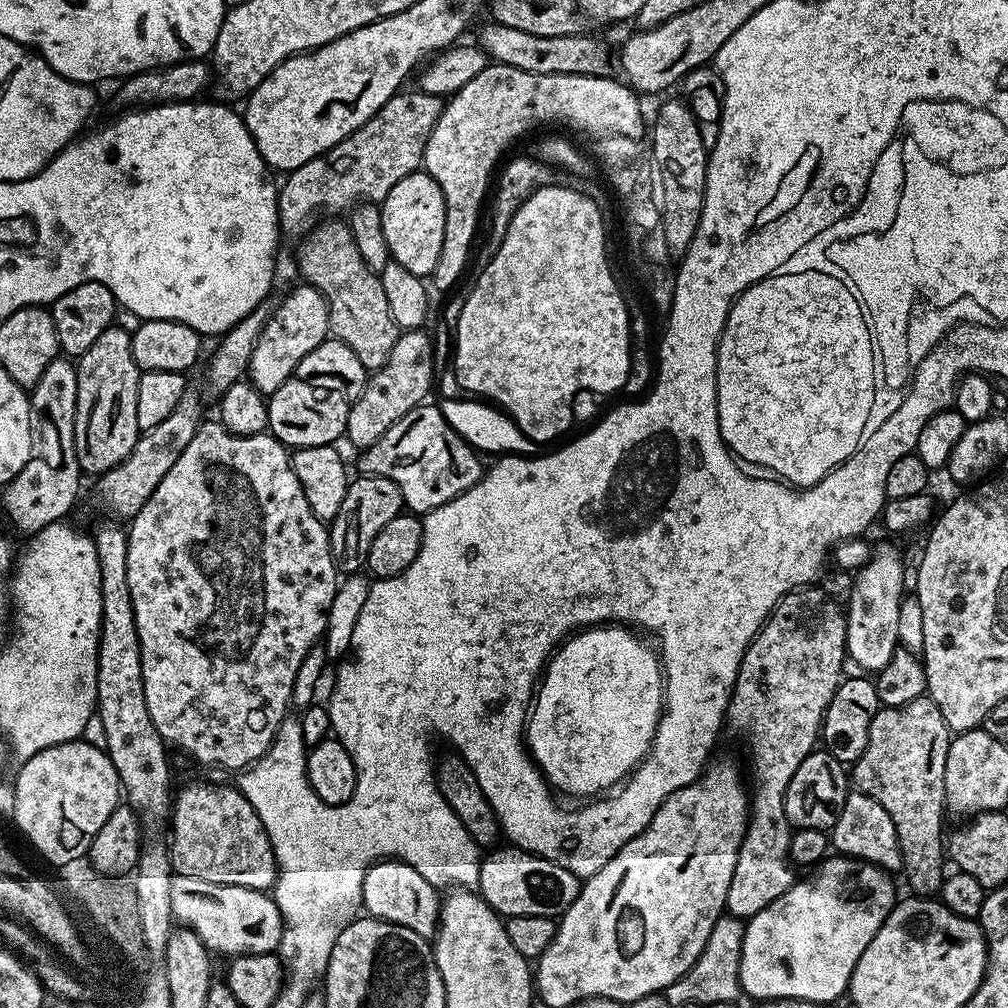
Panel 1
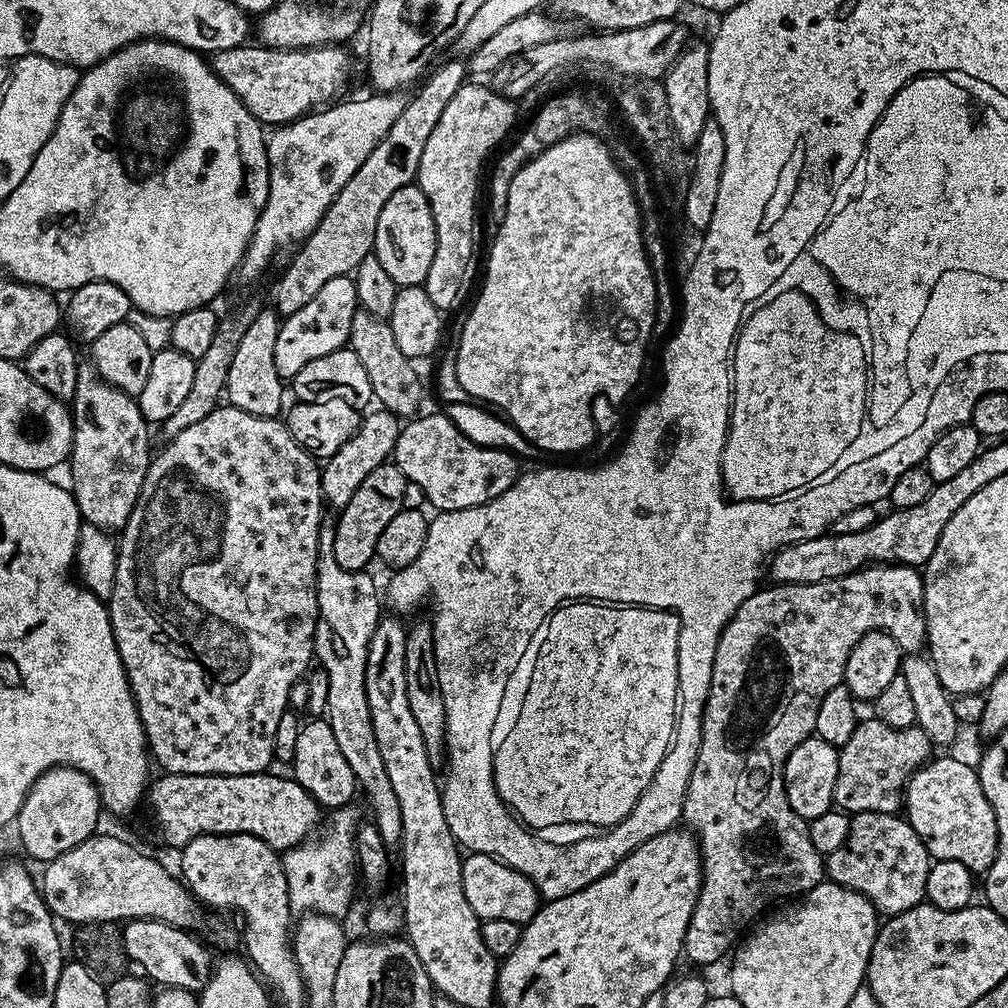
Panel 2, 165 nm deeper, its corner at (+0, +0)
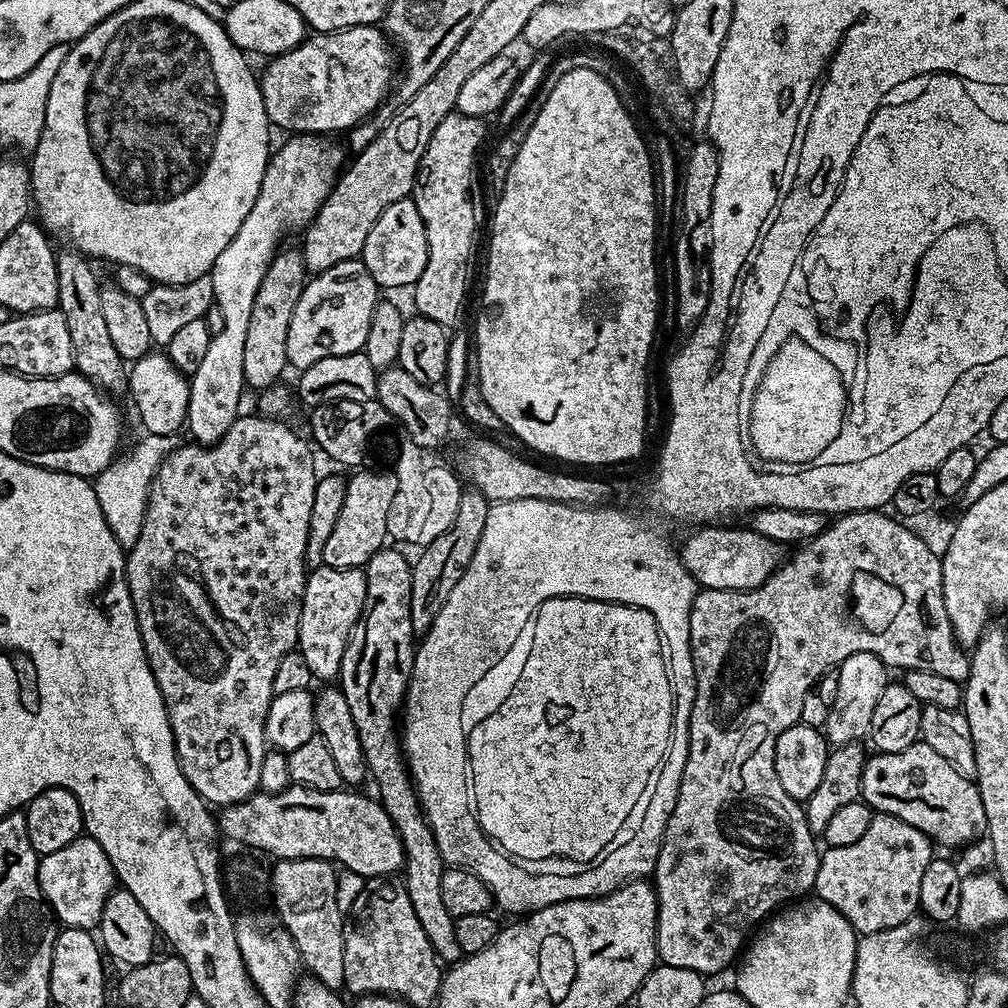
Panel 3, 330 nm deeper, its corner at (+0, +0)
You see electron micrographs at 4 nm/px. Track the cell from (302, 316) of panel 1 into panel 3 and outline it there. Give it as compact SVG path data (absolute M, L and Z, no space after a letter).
M363 259L338 262L330 270L315 273L305 283L298 306L294 306L294 318L290 318L290 334L286 338L289 365L303 370L322 358L361 351L377 299L378 285L370 270L366 270Z

